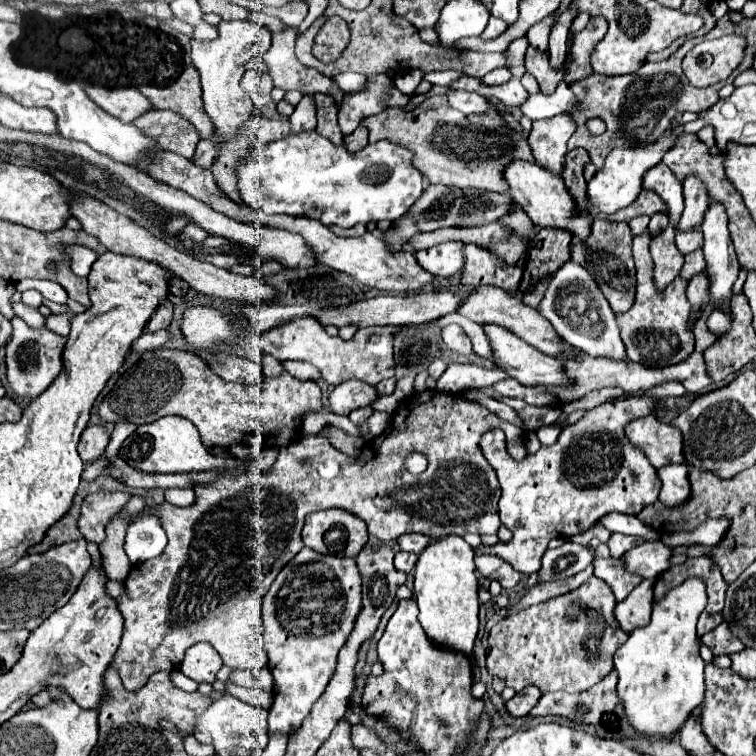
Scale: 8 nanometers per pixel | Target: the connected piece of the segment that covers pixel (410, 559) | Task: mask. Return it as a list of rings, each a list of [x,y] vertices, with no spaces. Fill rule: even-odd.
[[[398,552],[396,554],[396,566],[402,572],[410,572],[414,568],[416,560],[418,560],[418,554],[410,554],[410,552]]]

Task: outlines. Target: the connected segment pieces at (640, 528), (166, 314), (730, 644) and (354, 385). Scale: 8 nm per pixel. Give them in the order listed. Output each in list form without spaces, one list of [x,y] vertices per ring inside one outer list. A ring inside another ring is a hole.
[[[608,514],[606,518],[600,520],[604,528],[610,532],[624,532],[624,534],[636,534],[648,542],[660,540],[660,534],[654,532],[650,526],[640,522],[636,516],[626,516],[626,514]]]
[[[164,300],[160,304],[160,308],[156,310],[156,314],[150,318],[146,332],[156,332],[156,330],[162,330],[162,328],[168,328],[170,322],[172,322],[172,316],[174,316],[172,304],[170,304],[170,300]]]
[[[722,622],[718,628],[710,630],[708,634],[702,636],[702,642],[714,652],[714,656],[720,656],[720,654],[732,654],[732,652],[740,652],[744,648],[744,644],[730,634],[728,630],[728,624]]]
[[[348,380],[344,384],[338,384],[328,394],[328,406],[330,406],[330,412],[348,416],[352,410],[368,406],[374,398],[378,398],[374,386],[358,380]]]

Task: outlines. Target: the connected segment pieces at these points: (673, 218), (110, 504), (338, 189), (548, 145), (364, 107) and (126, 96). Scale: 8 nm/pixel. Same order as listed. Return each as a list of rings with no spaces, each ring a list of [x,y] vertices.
[[[664,164],[650,168],[646,172],[646,178],[642,178],[642,190],[654,190],[662,198],[662,202],[666,202],[668,222],[670,226],[676,226],[684,210],[684,198],[682,198],[682,184],[674,178],[670,168]]]
[[[96,492],[88,494],[82,502],[82,514],[78,520],[78,528],[86,540],[102,542],[106,538],[106,524],[128,500],[130,492]]]
[[[304,132],[296,136],[286,136],[284,140],[270,142],[270,146],[252,150],[250,156],[246,156],[244,164],[238,166],[238,190],[240,198],[248,206],[264,214],[310,216],[326,226],[336,224],[340,228],[352,228],[358,222],[368,224],[370,220],[394,222],[410,210],[410,206],[420,198],[424,190],[424,178],[410,164],[410,154],[410,150],[388,140],[380,140],[378,144],[366,146],[360,152],[350,154],[344,146],[334,146],[330,140],[316,132]]]
[[[554,116],[548,120],[536,120],[528,136],[530,150],[540,166],[556,174],[562,172],[562,162],[566,156],[566,142],[574,132],[574,122],[568,116]]]
[[[376,74],[376,76],[368,76],[368,84],[366,84],[364,92],[346,94],[342,110],[338,114],[342,134],[344,136],[352,134],[358,128],[360,118],[382,112],[384,110],[382,102],[388,98],[392,86],[394,86],[394,82],[386,74]]]
[[[86,84],[84,90],[100,108],[122,122],[132,122],[140,114],[152,110],[152,104],[138,88],[104,88],[98,84]]]

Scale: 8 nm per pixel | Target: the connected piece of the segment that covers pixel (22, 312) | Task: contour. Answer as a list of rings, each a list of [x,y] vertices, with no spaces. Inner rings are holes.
[[[22,302],[12,304],[12,308],[14,308],[14,312],[16,312],[28,326],[34,326],[34,328],[46,328],[44,316],[42,316],[38,310],[34,310],[34,308],[30,308],[30,306],[22,304]]]

